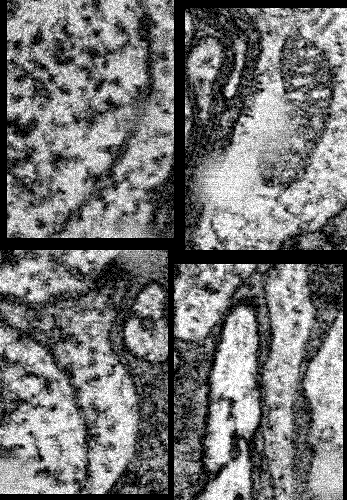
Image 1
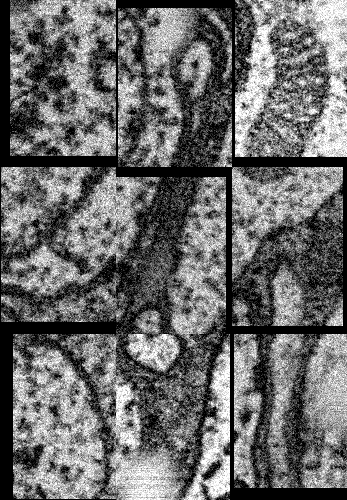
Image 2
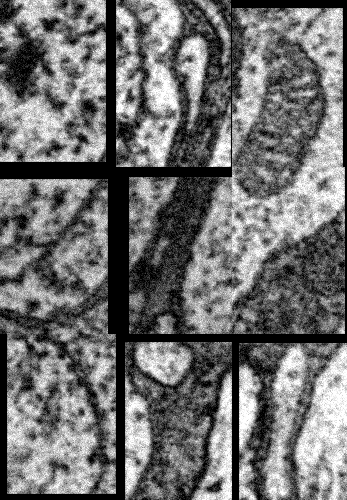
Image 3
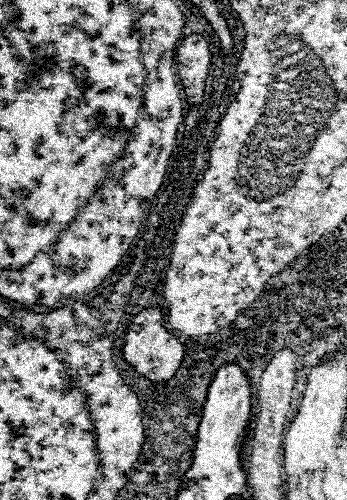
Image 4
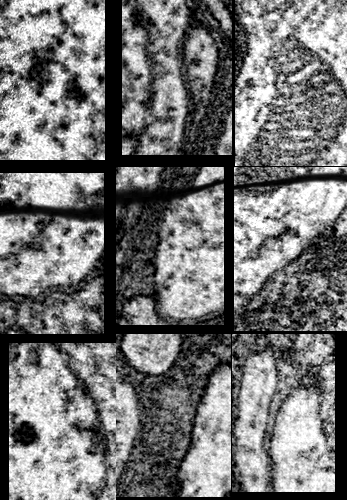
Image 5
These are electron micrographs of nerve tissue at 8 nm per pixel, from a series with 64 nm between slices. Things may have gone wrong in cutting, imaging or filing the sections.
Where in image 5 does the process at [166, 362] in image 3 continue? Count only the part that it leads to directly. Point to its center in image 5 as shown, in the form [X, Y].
[149, 345]

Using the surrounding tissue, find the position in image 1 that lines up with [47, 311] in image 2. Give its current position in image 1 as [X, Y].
[41, 316]

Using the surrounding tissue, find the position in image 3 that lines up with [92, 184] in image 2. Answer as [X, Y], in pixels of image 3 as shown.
[84, 207]

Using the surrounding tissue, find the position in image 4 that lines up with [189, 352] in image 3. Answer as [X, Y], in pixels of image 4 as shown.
[180, 344]

